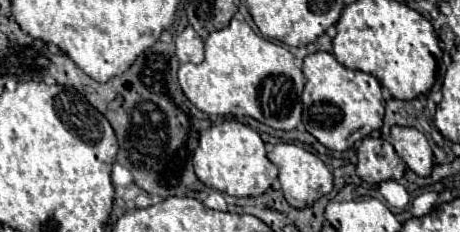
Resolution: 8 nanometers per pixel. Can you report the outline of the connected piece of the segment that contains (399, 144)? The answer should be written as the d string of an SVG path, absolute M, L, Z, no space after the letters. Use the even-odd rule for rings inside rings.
M393 126L391 128L391 144L417 176L431 174L433 152L431 152L427 138L419 130L405 128L405 126Z

